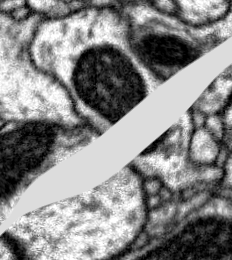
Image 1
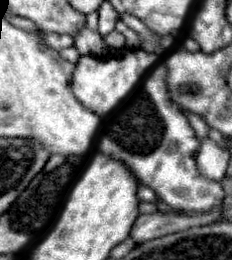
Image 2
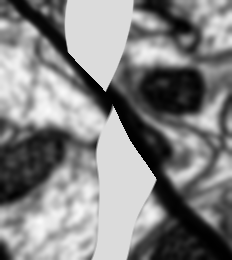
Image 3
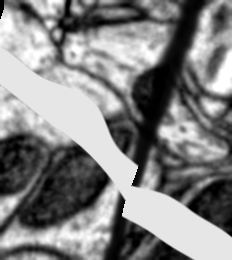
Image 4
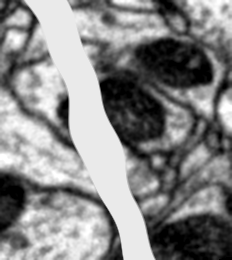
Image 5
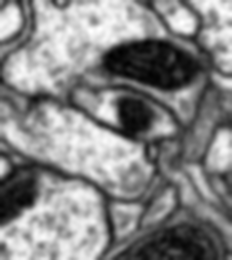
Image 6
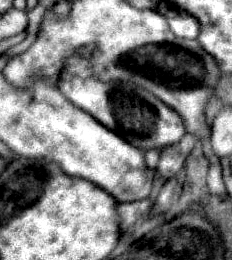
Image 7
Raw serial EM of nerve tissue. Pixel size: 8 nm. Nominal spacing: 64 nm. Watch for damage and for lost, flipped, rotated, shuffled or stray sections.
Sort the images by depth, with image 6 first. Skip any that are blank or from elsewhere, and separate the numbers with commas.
6, 7, 5, 3, 1, 2, 4

